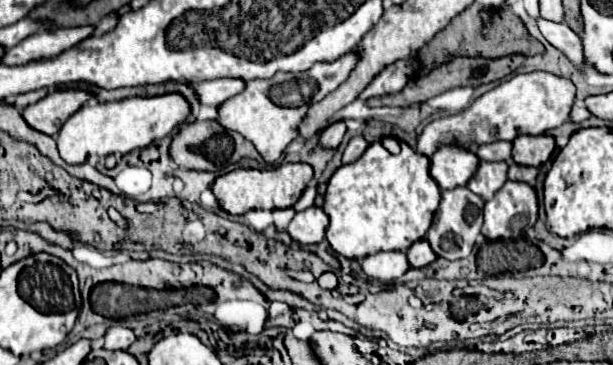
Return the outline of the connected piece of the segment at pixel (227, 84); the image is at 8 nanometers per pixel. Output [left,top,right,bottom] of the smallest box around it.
[195,78,245,106]

